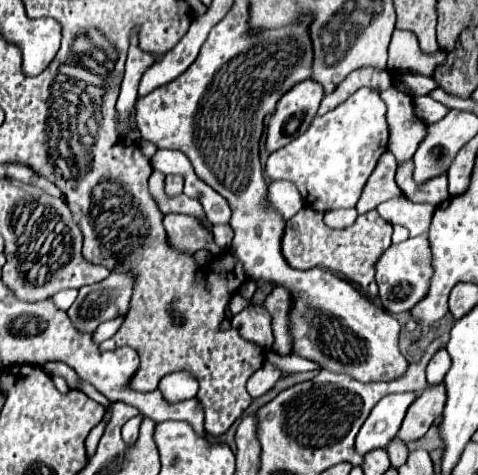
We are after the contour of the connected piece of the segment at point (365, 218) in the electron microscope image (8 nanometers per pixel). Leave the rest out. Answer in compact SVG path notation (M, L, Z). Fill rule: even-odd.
M300 211L286 223L282 237L282 253L294 269L310 269L322 265L332 273L342 273L348 281L362 287L370 297L378 297L378 287L374 281L374 261L392 244L393 226L376 213L368 211L358 215L356 223L346 229L330 229L322 221L322 213Z

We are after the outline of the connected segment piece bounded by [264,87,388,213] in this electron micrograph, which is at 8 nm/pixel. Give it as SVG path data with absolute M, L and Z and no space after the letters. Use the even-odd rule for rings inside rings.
M368 87L358 89L346 103L328 111L322 117L314 117L310 129L286 147L274 151L264 173L272 179L292 181L302 199L304 207L314 211L332 211L354 207L362 187L372 175L378 159L388 149L388 125L386 125L386 105L380 95Z

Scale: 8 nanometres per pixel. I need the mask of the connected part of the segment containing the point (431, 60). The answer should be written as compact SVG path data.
M394 31L388 47L388 69L392 73L422 73L432 75L434 67L444 61L446 53L424 55L418 47L418 37L412 31Z

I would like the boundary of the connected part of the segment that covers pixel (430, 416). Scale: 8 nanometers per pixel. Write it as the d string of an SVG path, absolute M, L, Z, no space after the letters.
M444 383L430 385L424 393L420 393L420 397L414 401L414 405L410 405L410 409L406 411L398 437L404 443L420 439L428 431L428 427L440 417L444 403L446 403Z

